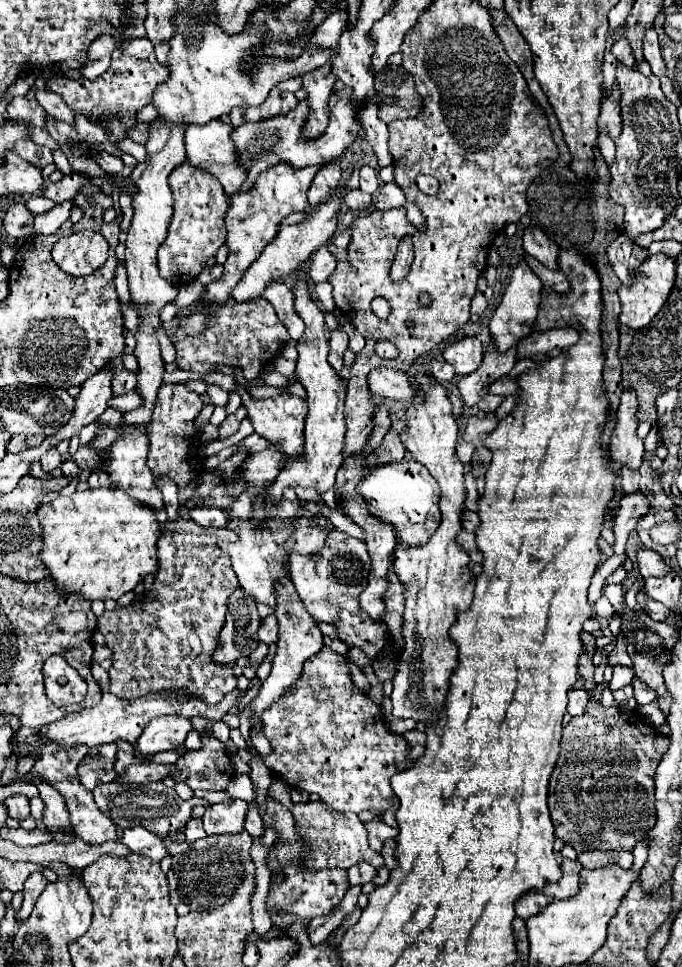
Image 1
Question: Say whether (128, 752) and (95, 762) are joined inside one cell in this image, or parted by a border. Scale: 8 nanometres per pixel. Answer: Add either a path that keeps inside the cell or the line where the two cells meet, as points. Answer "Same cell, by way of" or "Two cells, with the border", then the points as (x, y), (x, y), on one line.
Two cells, with the border (116, 742), (117, 753), (116, 762), (114, 763), (114, 769), (116, 770), (117, 774)

